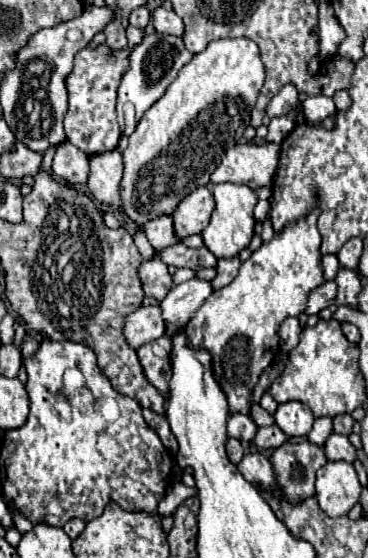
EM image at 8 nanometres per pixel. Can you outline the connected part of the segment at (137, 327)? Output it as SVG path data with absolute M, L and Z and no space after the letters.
M141 306L125 320L125 338L133 348L139 348L147 342L165 334L165 320L159 306Z

